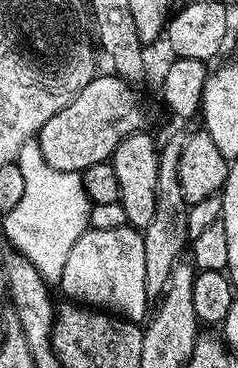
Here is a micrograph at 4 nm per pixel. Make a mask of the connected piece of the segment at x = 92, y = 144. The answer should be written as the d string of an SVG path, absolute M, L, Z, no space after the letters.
M98 75L71 99L63 111L55 111L47 123L43 123L39 134L39 144L43 157L55 171L80 173L100 161L108 161L115 147L132 133L142 132L145 125L145 109L137 98L132 84L116 75Z

